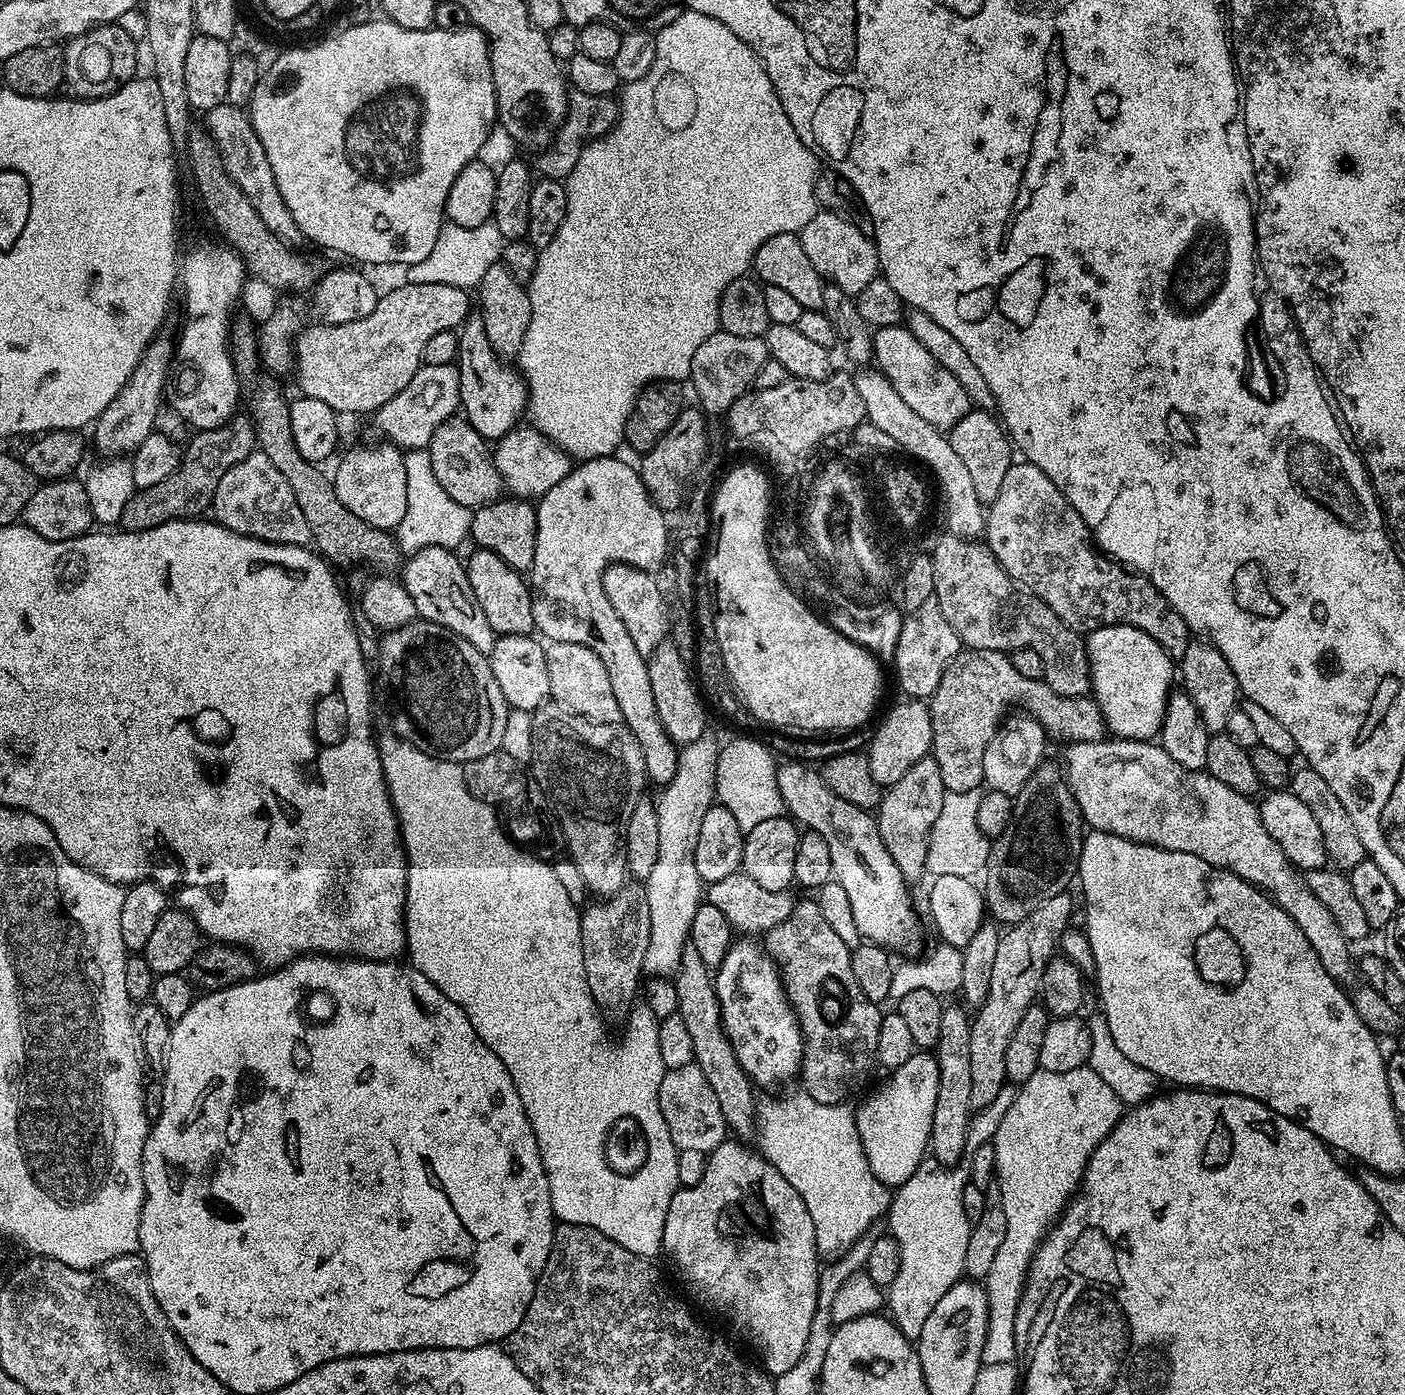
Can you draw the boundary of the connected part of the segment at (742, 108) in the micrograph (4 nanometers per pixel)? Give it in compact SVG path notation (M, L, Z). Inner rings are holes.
M691 10L681 11L672 20L671 24L667 24L665 28L661 28L655 33L654 51L651 56L648 73L623 85L624 93L622 93L622 88L618 96L616 125L603 138L589 139L588 143L584 145L578 162L574 162L574 170L570 170L568 179L564 184L564 189L566 190L566 218L562 218L562 227L558 229L558 234L554 234L554 242L550 242L550 246L539 249L536 258L536 269L532 279L526 285L528 297L530 298L530 330L526 330L526 339L522 341L522 350L518 357L518 363L520 363L518 368L522 373L522 379L528 390L526 416L527 419L532 419L529 420L531 427L537 428L546 439L551 440L553 444L557 444L563 452L568 453L569 457L575 458L577 461L579 461L578 459L592 460L595 456L607 458L617 451L616 447L622 444L624 440L624 427L628 421L628 415L632 413L632 404L636 401L642 389L650 384L655 384L657 380L684 382L691 377L691 363L694 362L694 354L697 353L698 346L702 342L706 342L720 328L720 299L722 299L726 288L730 286L730 282L743 277L752 268L752 259L756 257L756 251L762 246L762 242L766 242L766 238L774 238L774 234L786 234L787 232L799 234L806 226L806 222L810 222L810 218L814 218L814 214L818 211L818 205L814 198L814 182L818 171L818 165L816 165L816 160L818 161L817 153L808 148L806 142L802 142L802 138L798 138L798 130L794 130L794 126L790 122L790 118L770 82L766 70L762 66L762 62L756 57L749 44L742 42L742 38L738 38L738 34L734 34L734 30L730 30L730 26L722 26L722 22L718 22L718 18L710 18L706 14L698 14Z

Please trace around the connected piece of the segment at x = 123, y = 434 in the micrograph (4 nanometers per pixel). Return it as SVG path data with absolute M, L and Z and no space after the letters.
M165 334L152 337L143 358L130 374L126 386L106 406L106 410L94 422L96 428L96 448L101 457L118 458L135 452L140 443L145 442L157 427L156 415L160 412L160 395L164 392L164 382L168 378L168 367L174 364L174 340Z

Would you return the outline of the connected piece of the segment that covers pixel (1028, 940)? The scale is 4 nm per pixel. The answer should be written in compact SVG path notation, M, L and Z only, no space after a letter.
M1062 891L1042 902L1026 918L1022 918L1022 922L1011 925L1000 937L990 977L990 994L971 1017L970 1102L973 1109L985 1108L1006 1087L1006 1046L1010 1046L1010 1038L1014 1036L1014 1030L1018 1030L1022 1014L1037 1003L1042 974L1057 951L1060 935L1068 928L1068 919L1072 916L1072 900L1068 895L1067 891Z

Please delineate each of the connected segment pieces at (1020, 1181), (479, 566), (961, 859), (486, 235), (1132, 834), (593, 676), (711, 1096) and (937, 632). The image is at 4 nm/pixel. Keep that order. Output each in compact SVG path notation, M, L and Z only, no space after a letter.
M1087 1066L1078 1070L1066 1070L1065 1072L1037 1070L1025 1084L1019 1085L1014 1102L1010 1106L1010 1110L1006 1112L1006 1118L1002 1118L1002 1126L998 1126L994 1141L996 1145L995 1187L1000 1189L1002 1194L1000 1205L1002 1210L1006 1210L1006 1238L1002 1238L1002 1246L994 1258L993 1265L990 1266L990 1274L984 1277L982 1281L984 1292L988 1295L988 1333L986 1334L986 1342L984 1343L984 1351L982 1353L984 1364L1010 1363L1017 1359L1016 1331L1018 1331L1018 1325L1016 1323L1016 1310L1020 1306L1020 1295L1024 1292L1024 1285L1028 1283L1028 1270L1032 1266L1032 1257L1035 1256L1036 1249L1040 1246L1040 1241L1048 1235L1052 1225L1060 1219L1064 1209L1068 1206L1068 1201L1076 1195L1083 1181L1084 1171L1088 1165L1088 1159L1092 1156L1092 1151L1110 1135L1113 1126L1120 1121L1121 1115L1122 1105L1118 1094L1114 1094L1114 1090L1110 1090L1110 1086L1106 1086L1106 1082L1102 1082L1102 1078L1098 1078L1098 1074L1094 1074L1094 1070Z
M477 547L475 551L472 557L467 557L466 567L474 598L478 598L478 606L482 606L490 626L502 636L529 635L536 627L529 581L515 568L502 562L498 554L482 547Z
M945 791L938 822L934 822L926 850L926 872L929 877L940 875L972 878L975 872L983 873L990 851L989 837L978 826L976 811L980 796L976 792Z
M491 222L471 228L445 223L438 234L438 242L434 242L430 249L430 254L426 254L422 262L407 265L407 283L445 284L465 290L475 289L482 282L482 274L486 274L486 270L490 270L490 266L501 259L505 243L504 235Z
M1105 738L1102 740L1091 740L1090 742L1082 742L1081 740L1069 743L1068 748L1064 752L1064 760L1068 763L1066 767L1066 779L1072 788L1073 794L1080 807L1080 813L1084 816L1085 825L1089 829L1097 832L1109 832L1115 836L1121 836L1127 840L1133 840L1139 844L1152 844L1156 848L1165 848L1166 850L1174 850L1175 852L1185 852L1186 854L1194 854L1198 858L1202 858L1206 862L1210 862L1216 868L1223 868L1225 872L1233 872L1234 875L1242 877L1250 884L1256 885L1257 888L1263 890L1271 899L1280 905L1280 909L1292 919L1292 921L1302 929L1306 934L1306 942L1310 942L1310 946L1314 950L1314 954L1318 954L1318 962L1322 962L1322 966L1326 970L1326 974L1330 974L1337 982L1345 982L1354 976L1354 956L1352 960L1352 952L1350 949L1350 941L1348 941L1344 932L1330 914L1326 910L1326 906L1322 906L1322 902L1318 902L1318 898L1307 883L1302 879L1301 873L1292 867L1292 863L1286 858L1286 854L1282 854L1282 850L1276 843L1266 834L1266 828L1262 826L1260 821L1260 811L1257 805L1251 799L1242 794L1238 794L1238 790L1230 790L1230 786L1223 785L1218 782L1218 778L1214 778L1207 770L1195 772L1194 770L1186 770L1186 766L1178 766L1178 762L1174 762L1174 758L1170 758L1170 754L1166 754L1166 750L1161 748L1159 743L1149 742L1147 740L1121 740L1119 738Z
M551 641L545 647L546 674L550 674L550 693L564 707L577 712L599 724L621 723L618 710L618 698L614 698L614 689L610 686L610 674L594 650L578 642Z
M695 1062L667 1069L658 1090L658 1098L660 1112L666 1118L672 1141L680 1152L713 1152L729 1135L730 1129L724 1120L722 1106L718 1104L718 1094L714 1094L713 1087L706 1080L706 1074L702 1074Z
M933 598L922 602L918 610L904 616L904 625L898 634L898 646L894 650L891 667L896 667L896 680L908 698L931 698L942 682L942 674L949 664L961 655L962 645L954 626L946 622L942 606Z

